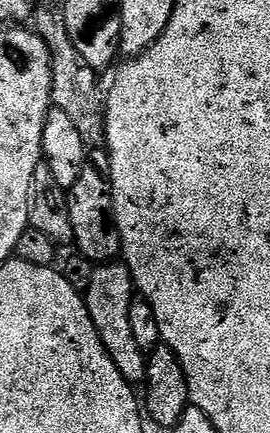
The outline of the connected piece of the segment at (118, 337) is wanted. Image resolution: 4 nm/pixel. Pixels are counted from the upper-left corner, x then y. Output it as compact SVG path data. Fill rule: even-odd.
M106 266L94 268L92 281L85 292L89 317L93 317L93 325L109 353L113 357L113 365L121 369L121 377L132 385L139 385L147 378L147 355L133 338L133 325L129 321L129 305L137 297L135 282L131 279L131 271L127 266L120 266L120 271L107 271Z

